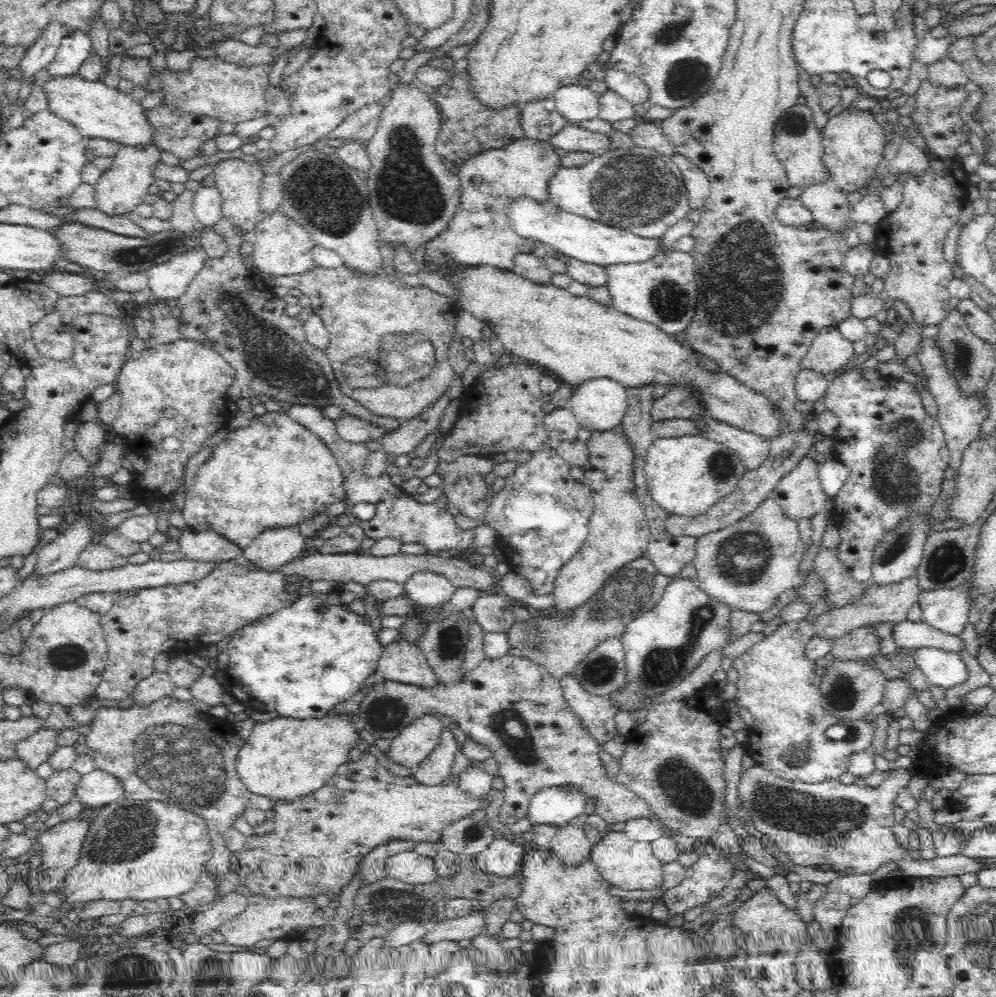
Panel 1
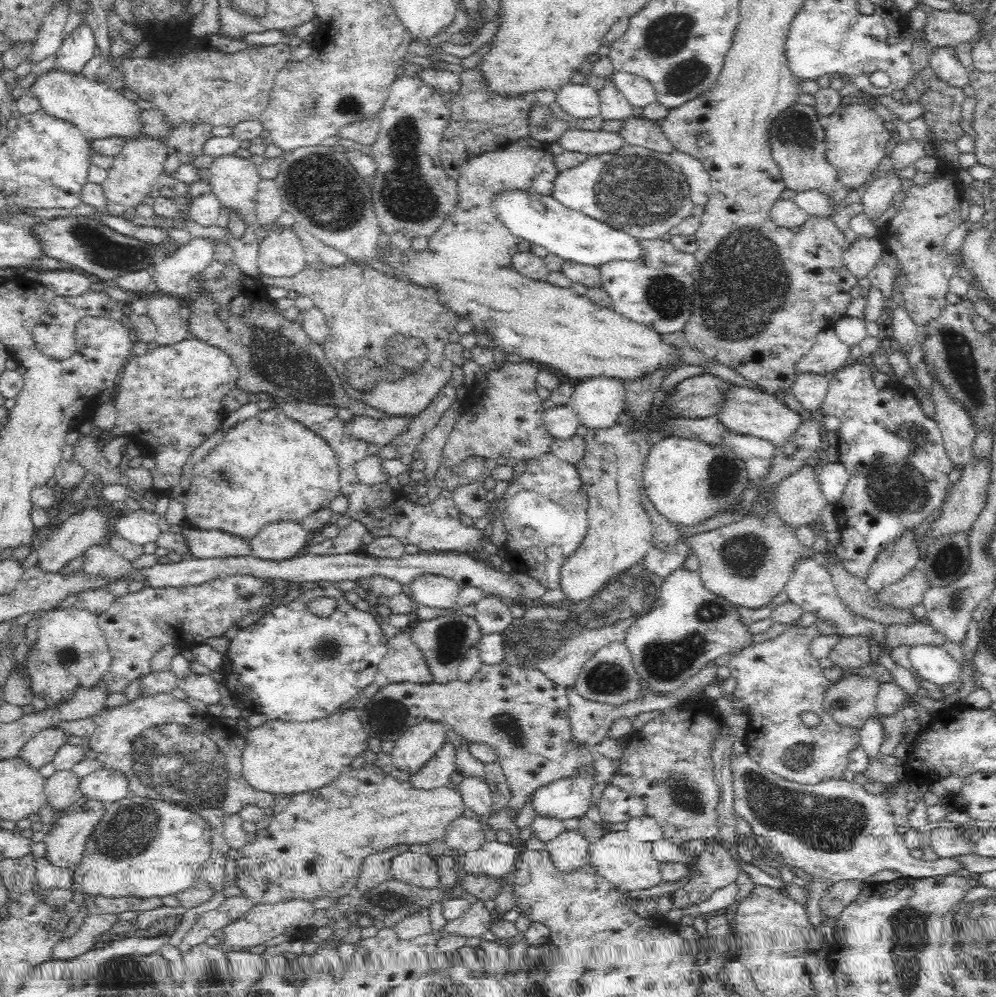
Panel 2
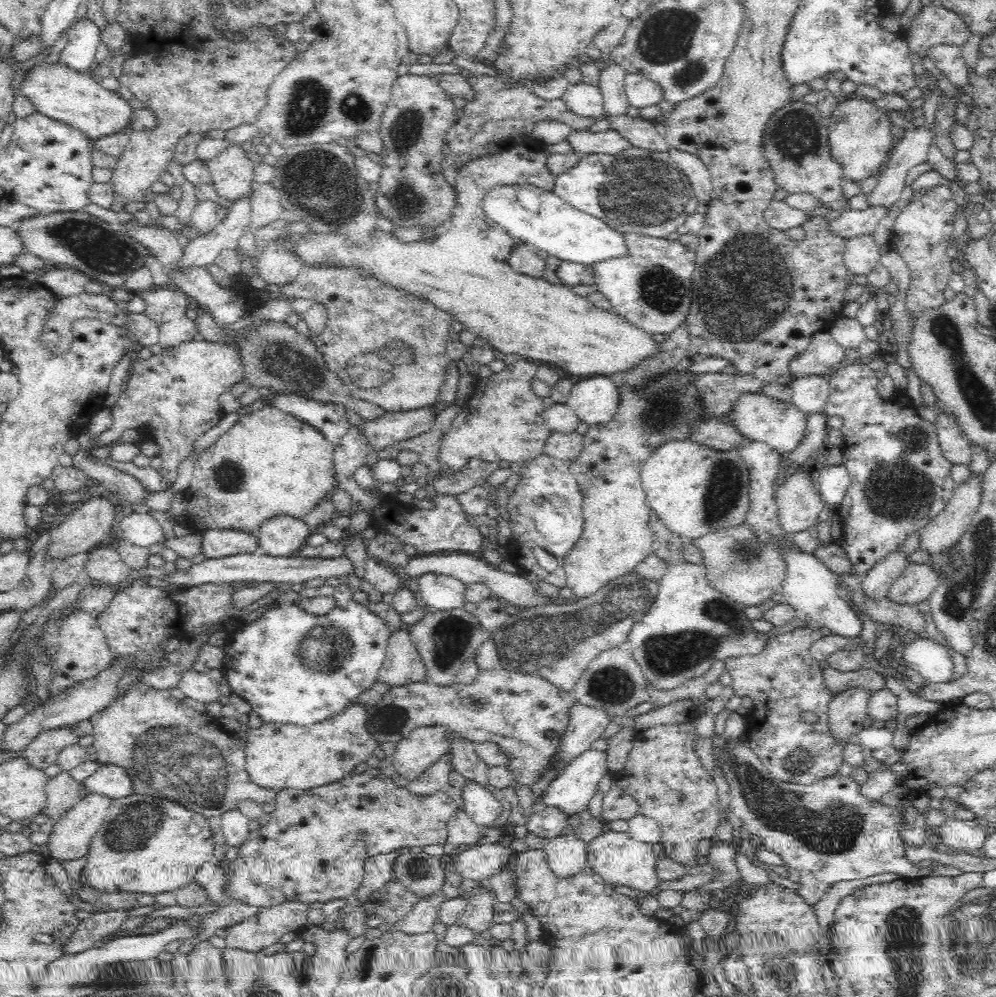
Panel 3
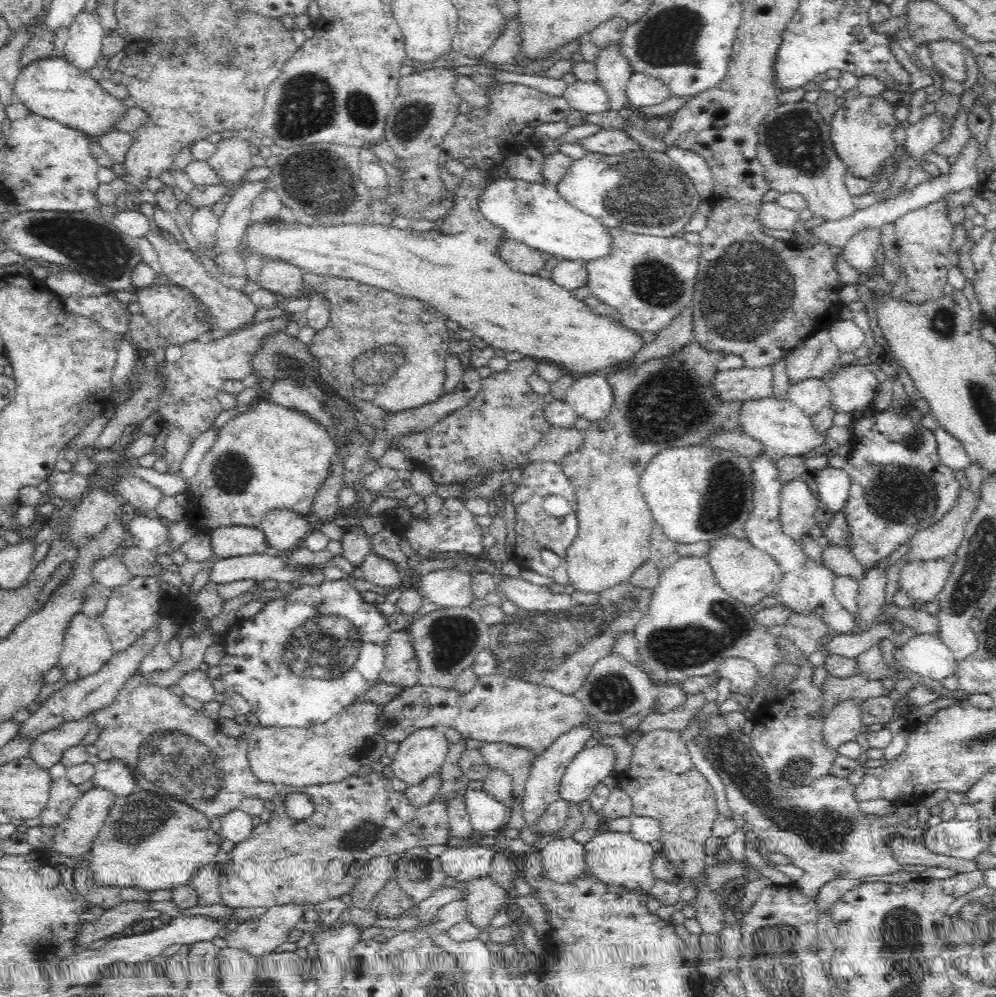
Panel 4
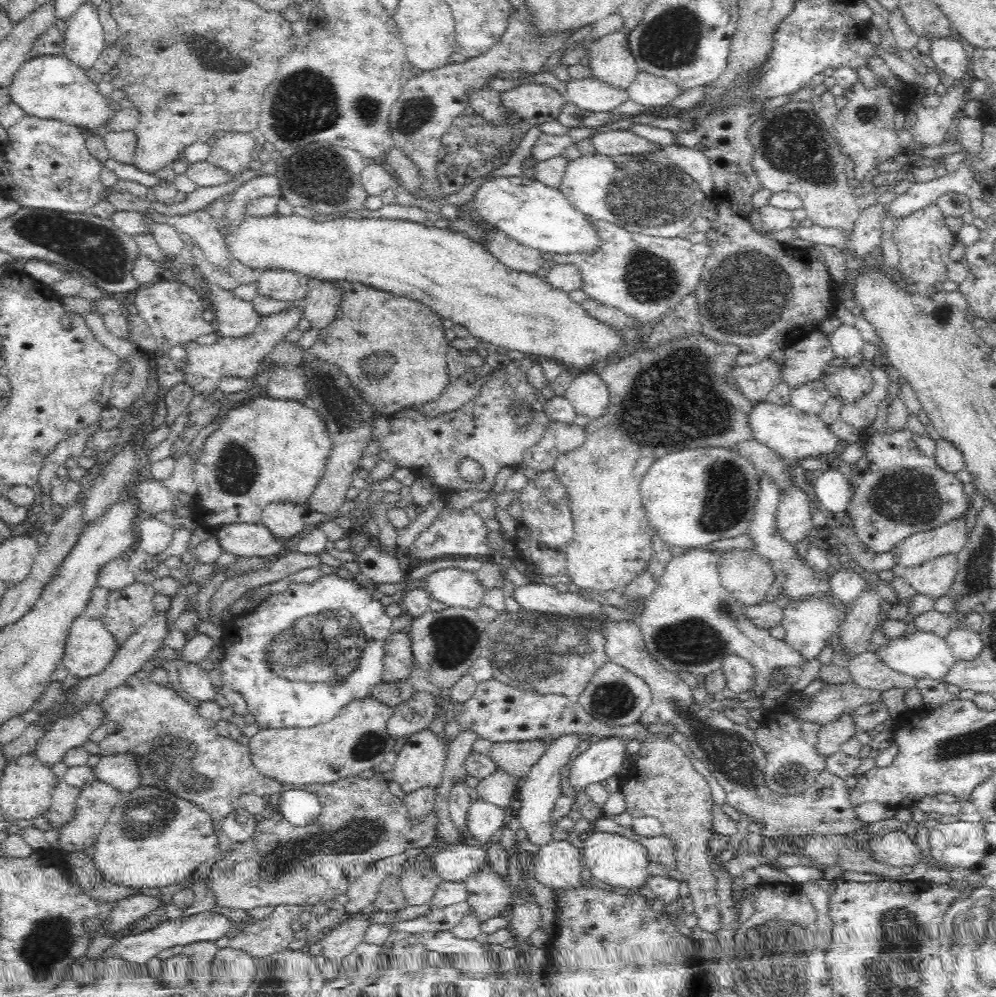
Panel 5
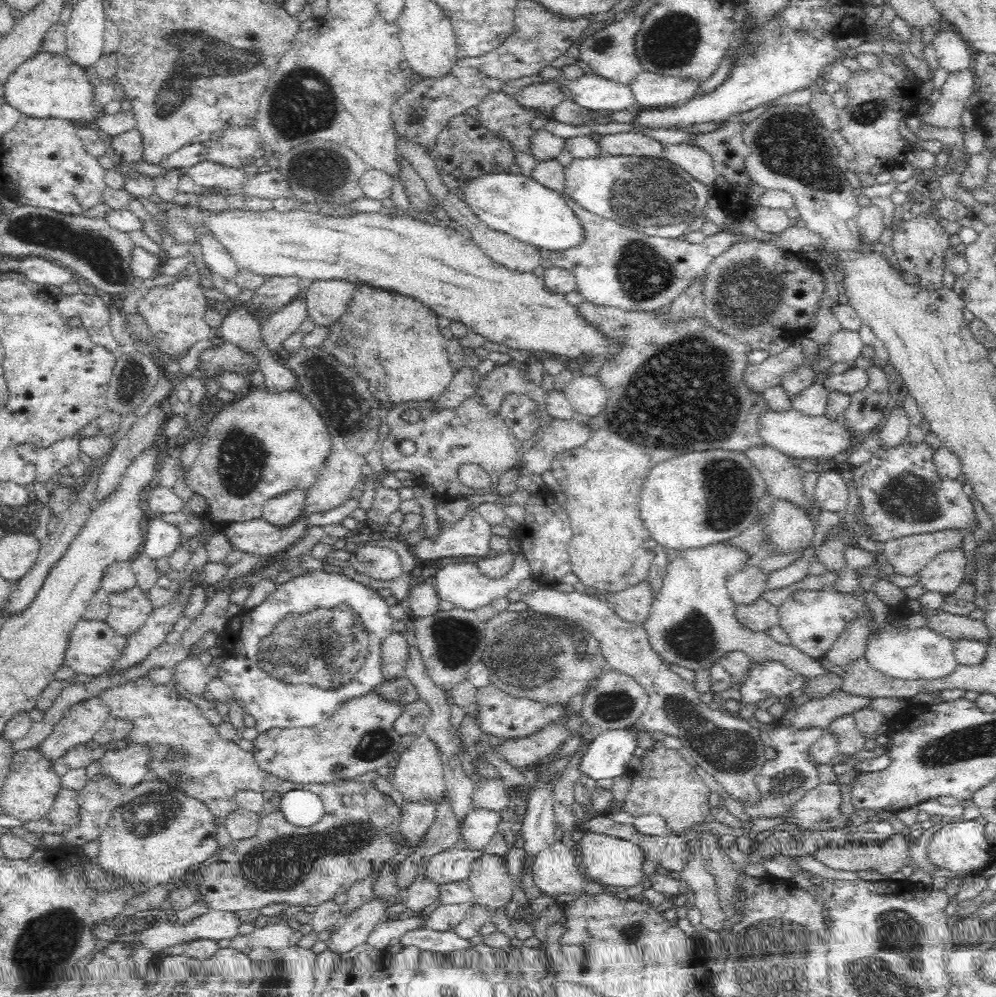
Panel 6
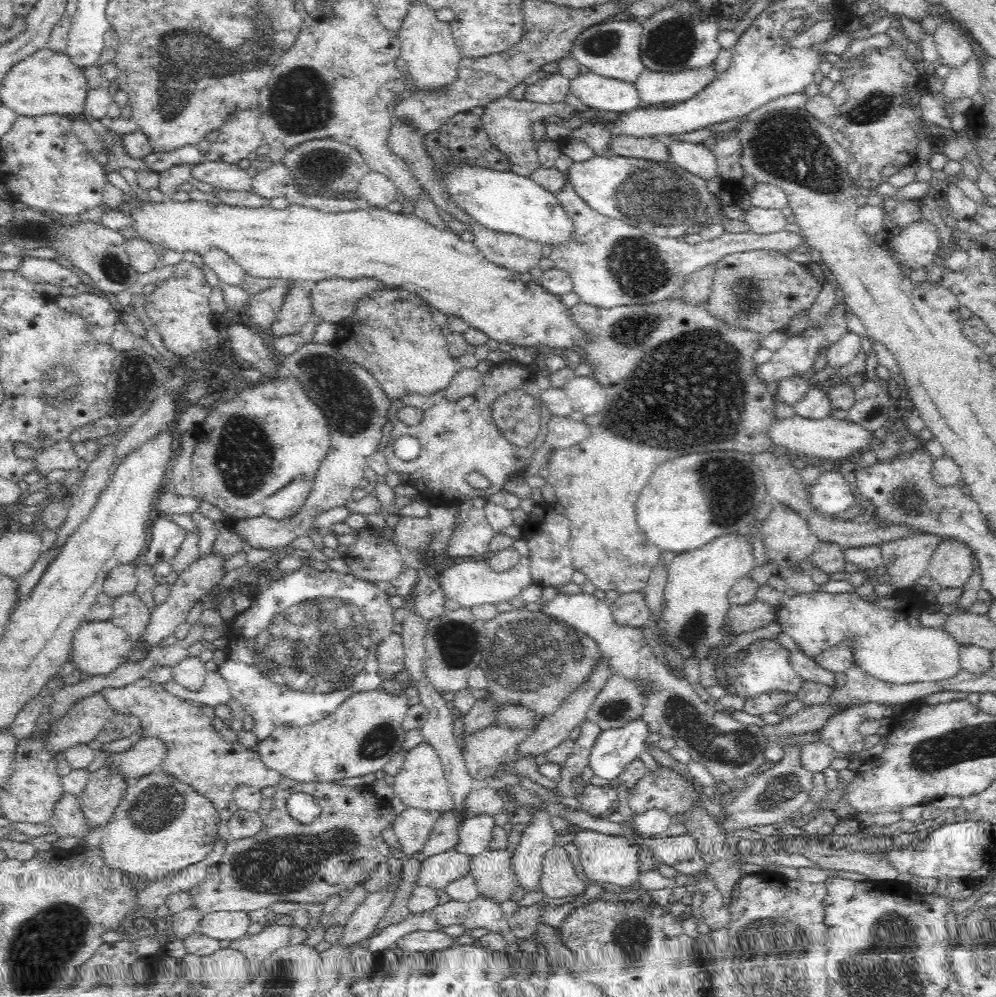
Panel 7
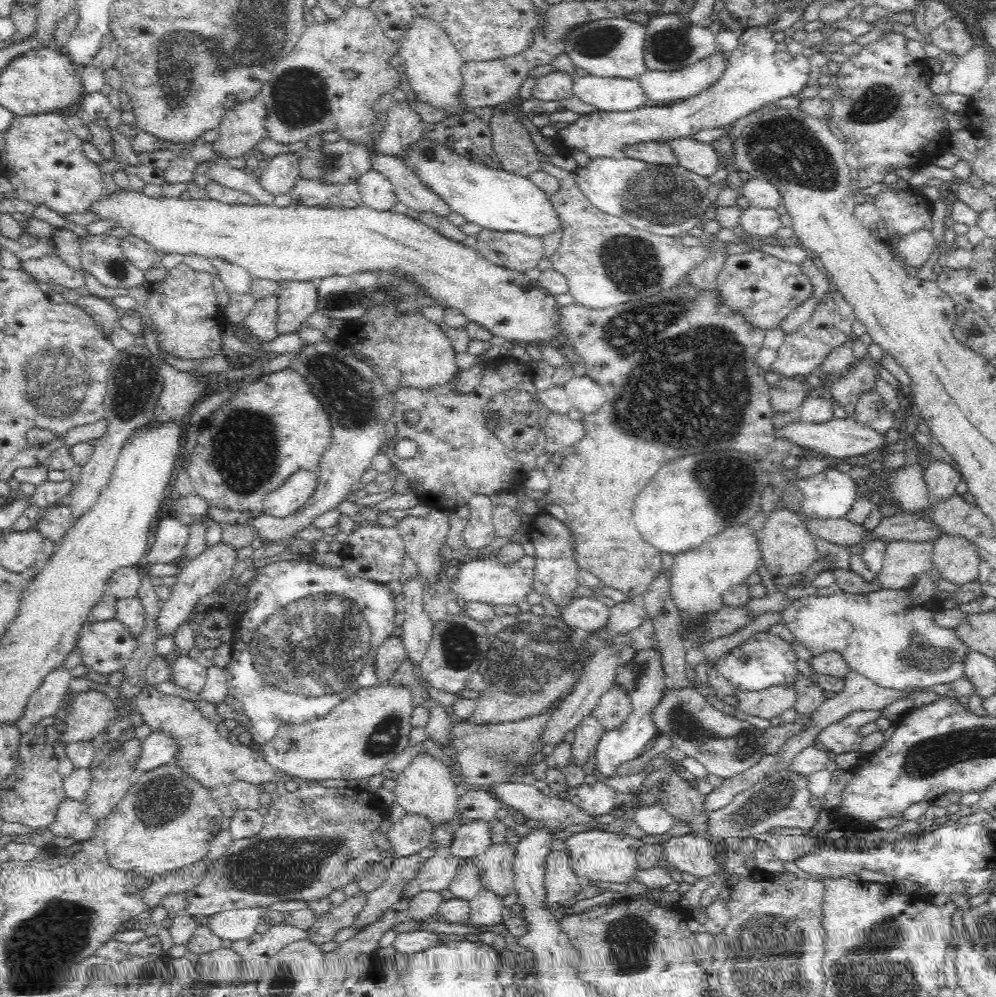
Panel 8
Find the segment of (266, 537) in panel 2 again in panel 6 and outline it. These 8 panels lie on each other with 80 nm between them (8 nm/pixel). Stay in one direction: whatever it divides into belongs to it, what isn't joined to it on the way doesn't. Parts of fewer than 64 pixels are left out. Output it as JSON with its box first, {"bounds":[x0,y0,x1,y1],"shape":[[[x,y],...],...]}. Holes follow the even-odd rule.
{"bounds":[263,488,306,526],"shape":[[[292,488],[264,504],[263,518],[274,526],[292,525],[303,514],[306,498],[306,488]]]}

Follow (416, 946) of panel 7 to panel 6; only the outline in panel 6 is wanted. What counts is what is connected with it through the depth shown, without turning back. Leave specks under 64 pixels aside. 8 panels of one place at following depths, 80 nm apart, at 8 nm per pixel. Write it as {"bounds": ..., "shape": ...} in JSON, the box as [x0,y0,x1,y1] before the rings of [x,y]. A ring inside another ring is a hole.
{"bounds":[398,928,470,953],"shape":[[[417,928],[398,938],[402,947],[418,947],[422,952],[451,953],[464,950],[470,943],[460,938],[453,930],[434,931],[428,928]]]}

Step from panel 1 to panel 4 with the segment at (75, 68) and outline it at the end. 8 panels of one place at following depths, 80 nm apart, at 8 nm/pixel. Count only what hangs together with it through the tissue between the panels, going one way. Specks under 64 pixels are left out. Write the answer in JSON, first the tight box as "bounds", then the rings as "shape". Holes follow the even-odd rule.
{"bounds":[63,8,106,71],"shape":[[[84,8],[72,20],[68,29],[63,57],[83,71],[94,67],[96,60],[102,56],[102,41],[106,36],[95,12]]]}

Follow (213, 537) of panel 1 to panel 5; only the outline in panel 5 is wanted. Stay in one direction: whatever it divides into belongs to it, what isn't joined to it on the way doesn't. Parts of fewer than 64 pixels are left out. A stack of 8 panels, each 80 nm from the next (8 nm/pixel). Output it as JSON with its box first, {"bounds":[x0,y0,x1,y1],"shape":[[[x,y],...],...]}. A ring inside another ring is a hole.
{"bounds":[213,523,288,557],"shape":[[[263,523],[222,525],[213,530],[225,552],[239,557],[273,557],[284,552],[288,540],[278,540]]]}

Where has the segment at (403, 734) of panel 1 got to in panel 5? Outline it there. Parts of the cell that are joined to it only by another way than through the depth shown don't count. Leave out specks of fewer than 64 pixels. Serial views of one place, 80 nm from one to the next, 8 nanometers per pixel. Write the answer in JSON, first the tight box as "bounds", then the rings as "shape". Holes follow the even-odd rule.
{"bounds":[389,730,446,794],"shape":[[[420,730],[407,737],[407,744],[399,752],[397,761],[393,765],[393,771],[389,776],[400,785],[406,794],[426,787],[436,790],[442,784],[446,759],[446,745],[432,731]]]}

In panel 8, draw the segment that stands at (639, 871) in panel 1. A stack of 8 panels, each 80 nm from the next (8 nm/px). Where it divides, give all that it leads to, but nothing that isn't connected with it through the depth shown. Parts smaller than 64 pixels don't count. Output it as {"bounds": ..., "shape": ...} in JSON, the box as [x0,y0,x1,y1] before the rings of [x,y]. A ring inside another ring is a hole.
{"bounds":[564,829,646,884],"shape":[[[593,829],[572,834],[564,843],[564,852],[569,856],[569,865],[579,879],[609,882],[614,884],[632,883],[637,872],[638,852],[646,839],[636,839],[618,832]]]}

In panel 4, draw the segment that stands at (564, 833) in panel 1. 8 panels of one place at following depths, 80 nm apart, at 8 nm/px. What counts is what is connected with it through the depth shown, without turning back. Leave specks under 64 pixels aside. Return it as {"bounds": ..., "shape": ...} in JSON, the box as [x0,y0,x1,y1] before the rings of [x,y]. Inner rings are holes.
{"bounds":[540,838,587,884],"shape":[[[573,838],[552,840],[540,850],[543,876],[557,884],[575,883],[587,870],[583,845]]]}

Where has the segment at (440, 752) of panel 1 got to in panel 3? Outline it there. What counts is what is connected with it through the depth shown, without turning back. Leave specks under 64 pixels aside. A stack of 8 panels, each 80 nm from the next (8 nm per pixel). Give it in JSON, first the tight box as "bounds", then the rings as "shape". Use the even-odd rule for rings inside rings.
{"bounds":[406,752,450,799],"shape":[[[448,752],[439,761],[429,766],[416,780],[410,781],[406,789],[418,799],[446,789],[450,762],[450,752]]]}

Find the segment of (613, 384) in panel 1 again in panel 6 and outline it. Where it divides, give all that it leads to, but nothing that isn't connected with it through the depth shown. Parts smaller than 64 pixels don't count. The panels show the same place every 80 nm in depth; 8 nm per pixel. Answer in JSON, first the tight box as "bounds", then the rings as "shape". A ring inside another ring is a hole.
{"bounds":[562,374,608,417],"shape":[[[576,374],[562,392],[576,413],[589,417],[601,414],[608,400],[605,387],[596,376]]]}

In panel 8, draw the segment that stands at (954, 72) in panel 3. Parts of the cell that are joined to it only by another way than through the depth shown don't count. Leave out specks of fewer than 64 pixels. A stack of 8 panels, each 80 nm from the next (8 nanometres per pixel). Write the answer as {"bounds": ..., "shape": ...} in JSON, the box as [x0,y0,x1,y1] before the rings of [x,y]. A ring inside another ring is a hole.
{"bounds":[929,14,975,61],"shape":[[[957,14],[937,28],[929,30],[929,33],[933,44],[943,50],[942,52],[954,52],[954,61],[975,45],[967,25]]]}

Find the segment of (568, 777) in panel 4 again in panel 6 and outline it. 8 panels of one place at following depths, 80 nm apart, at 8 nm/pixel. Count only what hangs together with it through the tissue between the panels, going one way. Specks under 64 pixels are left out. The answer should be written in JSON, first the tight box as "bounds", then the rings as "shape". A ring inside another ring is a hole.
{"bounds":[581,725,644,780],"shape":[[[635,725],[628,726],[618,730],[602,730],[602,732],[590,742],[587,753],[581,758],[581,774],[586,774],[594,780],[602,778],[616,778],[628,772],[628,763],[634,756],[634,751],[639,747],[637,734],[644,729],[642,725],[640,730]]]}

